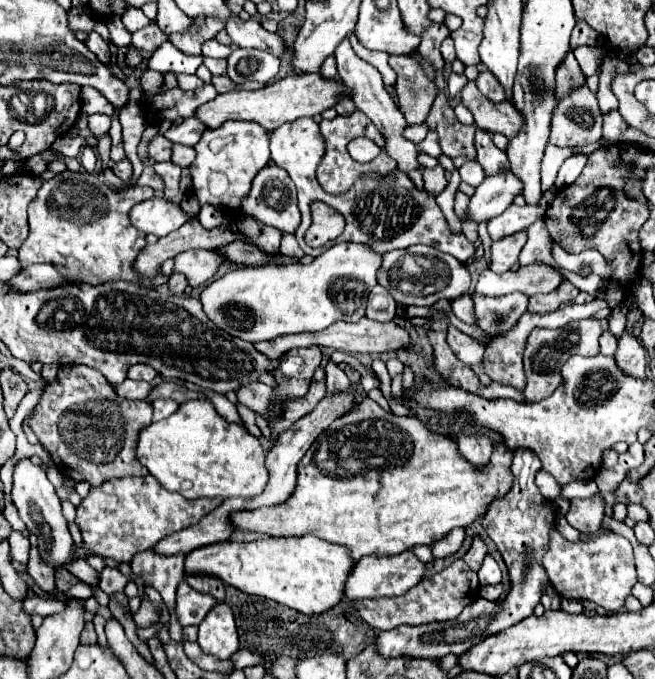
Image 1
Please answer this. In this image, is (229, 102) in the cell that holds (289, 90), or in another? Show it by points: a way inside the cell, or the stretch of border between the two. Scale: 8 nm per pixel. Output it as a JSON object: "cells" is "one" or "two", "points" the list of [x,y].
{"cells":"one","points":[[259,102]]}

